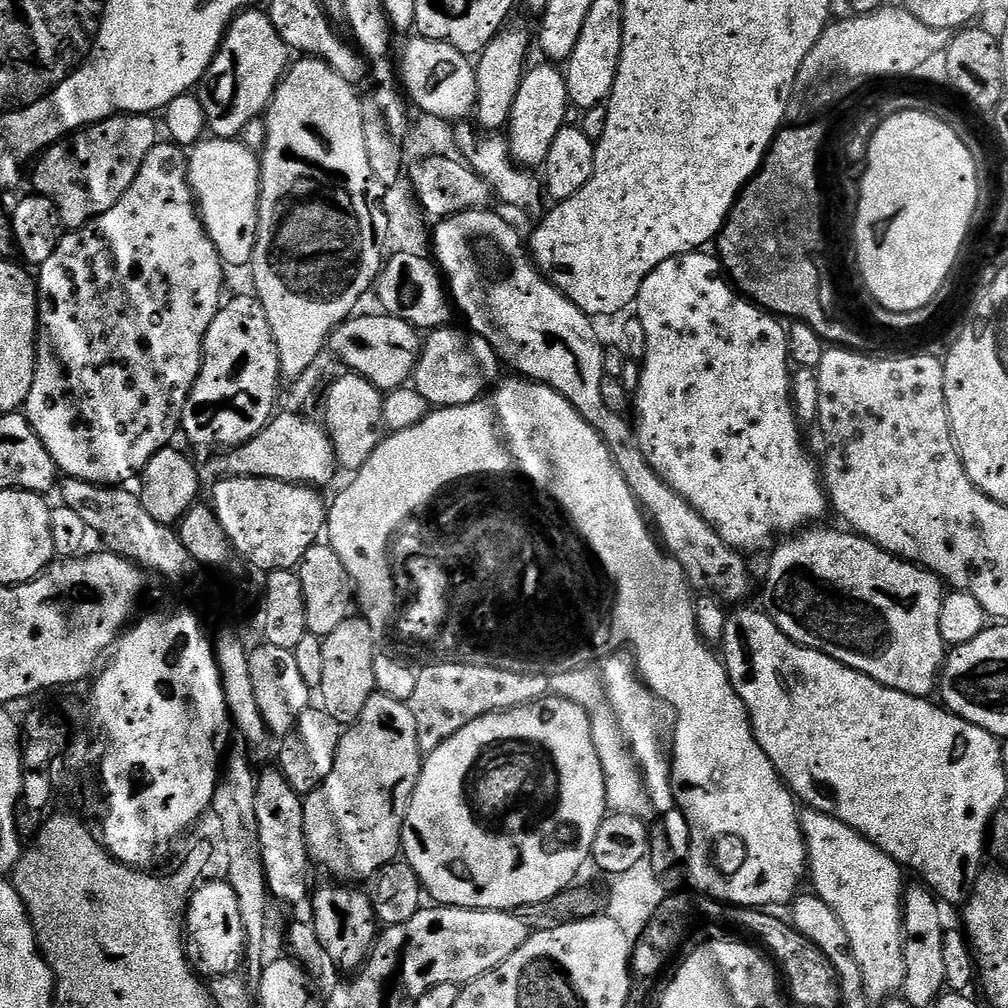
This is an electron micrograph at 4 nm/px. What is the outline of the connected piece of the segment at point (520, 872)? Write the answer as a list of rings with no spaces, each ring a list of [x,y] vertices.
[[[549,694],[542,700],[535,700],[532,704],[527,704],[521,708],[511,708],[505,712],[491,712],[482,718],[478,718],[474,722],[470,722],[470,726],[462,726],[462,730],[458,730],[458,734],[454,734],[446,742],[442,742],[442,746],[438,746],[438,750],[427,753],[423,757],[422,767],[420,770],[420,777],[418,778],[418,786],[412,795],[412,801],[408,807],[406,814],[406,822],[402,830],[402,838],[400,839],[402,845],[402,856],[407,864],[410,865],[416,872],[417,878],[421,882],[425,893],[435,899],[433,900],[441,907],[464,908],[464,909],[494,909],[496,911],[516,911],[522,906],[535,905],[537,903],[548,902],[554,899],[555,896],[569,889],[578,872],[583,868],[584,864],[588,864],[592,855],[592,847],[594,846],[594,834],[598,834],[598,826],[604,820],[606,813],[609,811],[607,804],[606,782],[602,774],[602,762],[598,762],[598,750],[592,741],[592,727],[590,720],[582,706],[578,706],[574,702],[570,702],[566,698]]]

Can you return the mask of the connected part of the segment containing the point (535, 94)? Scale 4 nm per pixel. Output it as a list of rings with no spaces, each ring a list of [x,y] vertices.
[[[541,63],[537,68],[529,67],[525,71],[506,129],[512,159],[520,167],[529,170],[539,169],[546,162],[546,154],[550,154],[550,146],[554,146],[554,138],[558,138],[565,128],[567,120],[564,119],[570,113],[568,83],[564,81],[564,72],[555,63]]]

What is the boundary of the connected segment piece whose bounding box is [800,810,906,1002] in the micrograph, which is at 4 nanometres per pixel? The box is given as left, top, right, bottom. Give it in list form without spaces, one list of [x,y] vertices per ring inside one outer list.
[[[811,810],[801,811],[800,829],[804,835],[804,845],[808,847],[808,866],[806,872],[810,877],[810,884],[812,880],[813,886],[816,887],[813,888],[815,895],[820,896],[822,902],[826,902],[826,906],[830,906],[830,910],[834,910],[834,914],[838,914],[838,918],[842,921],[842,927],[846,929],[846,938],[850,938],[850,950],[852,951],[854,962],[858,962],[858,970],[862,970],[862,982],[864,983],[864,989],[869,1001],[876,1002],[877,1000],[877,1002],[883,1002],[895,997],[904,987],[904,959],[902,958],[902,946],[904,945],[904,906],[902,901],[906,891],[906,883],[904,884],[905,873],[902,871],[900,865],[894,863],[882,850],[878,850],[878,846],[871,844],[865,836],[858,835],[850,826],[846,826],[842,822],[838,822],[821,812],[813,812]]]

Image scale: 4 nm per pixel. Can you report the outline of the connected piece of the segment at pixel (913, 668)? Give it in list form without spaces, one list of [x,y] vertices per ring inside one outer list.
[[[812,526],[789,535],[771,549],[768,577],[764,580],[769,618],[804,648],[818,650],[887,688],[911,696],[931,697],[937,691],[938,677],[946,659],[942,630],[938,630],[938,614],[942,614],[946,595],[944,581],[919,564],[891,556],[851,530],[839,532],[836,528],[820,527],[824,526]]]

